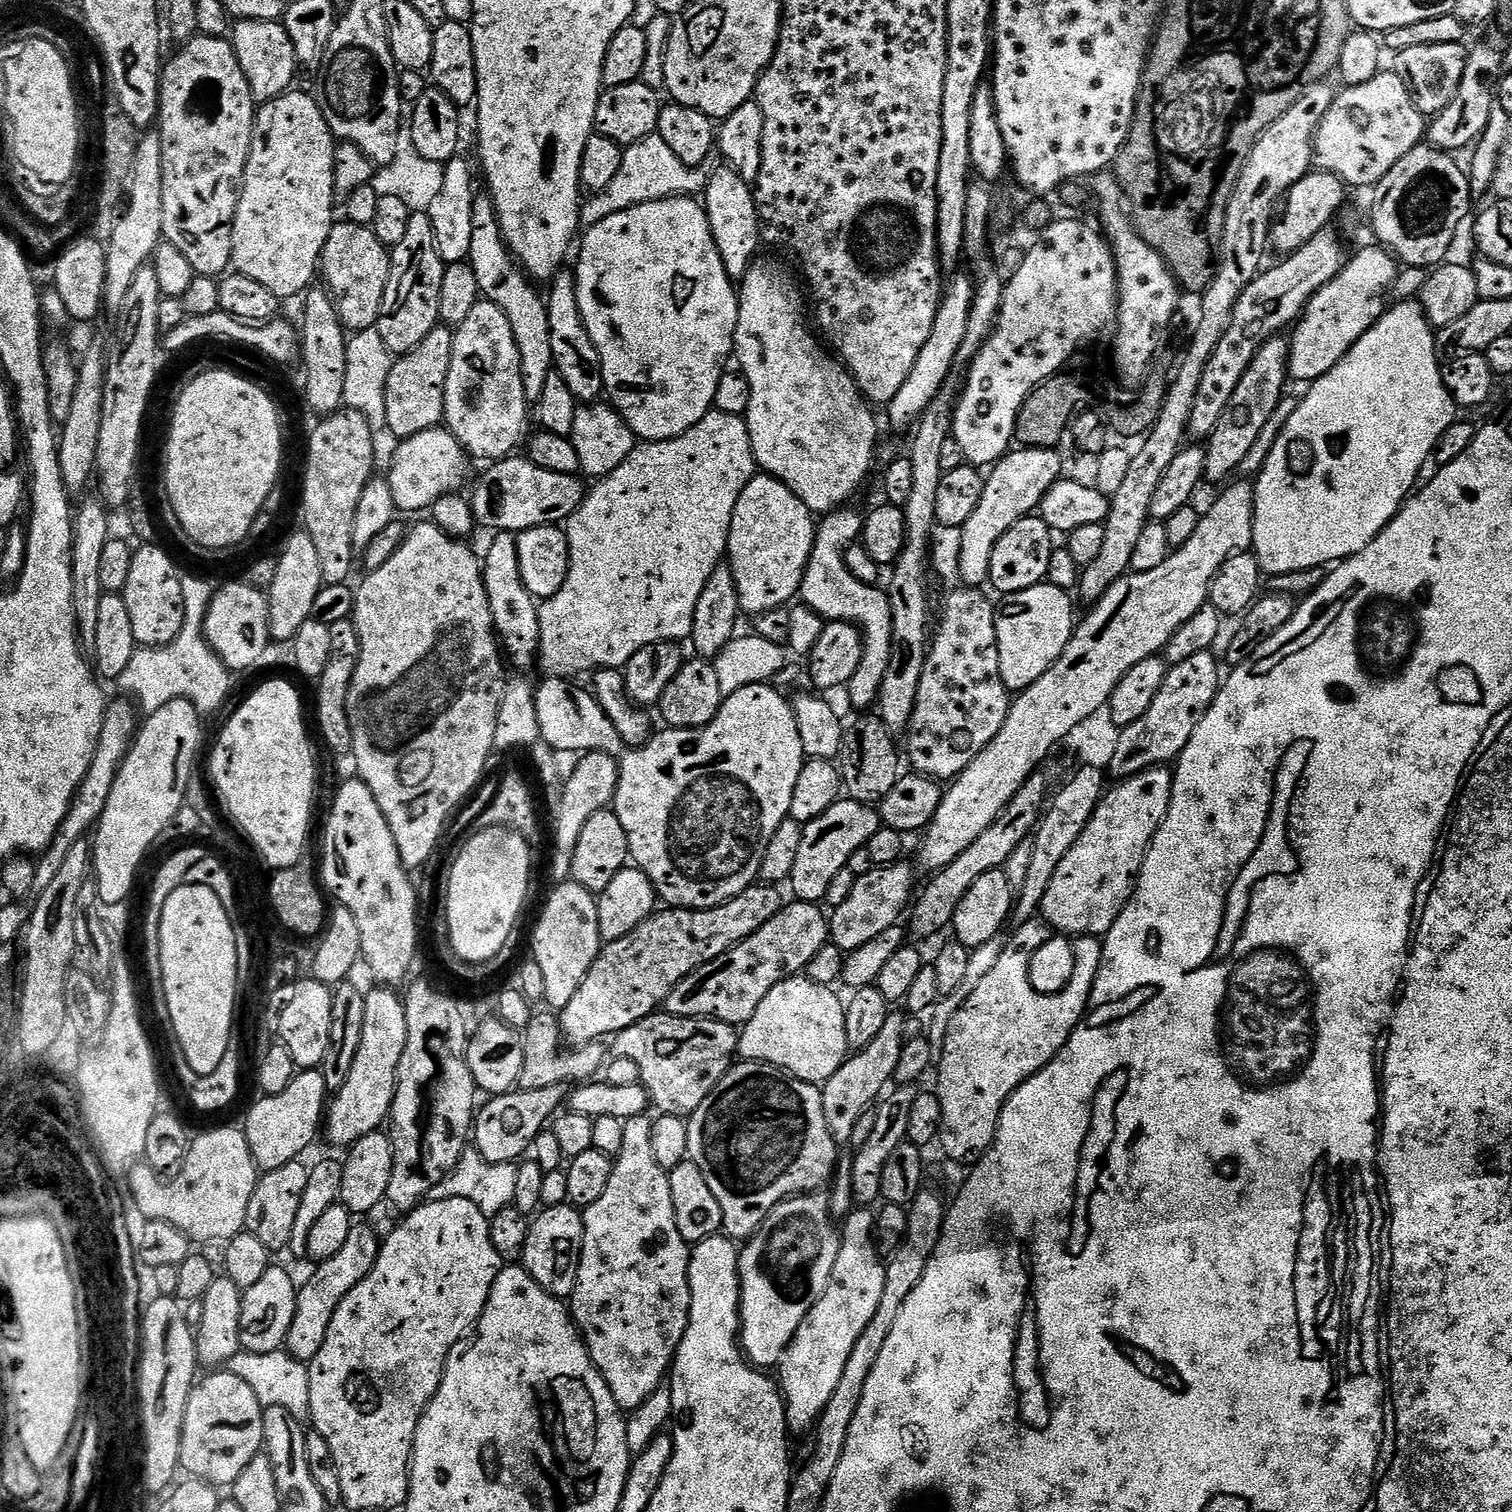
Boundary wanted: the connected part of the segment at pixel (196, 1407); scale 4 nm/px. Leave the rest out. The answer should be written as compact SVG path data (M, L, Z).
M212 1370L204 1375L192 1385L192 1393L186 1402L186 1418L182 1426L180 1443L180 1468L188 1471L189 1477L207 1484L230 1486L238 1478L238 1474L242 1474L242 1470L250 1466L253 1458L261 1455L264 1447L262 1418L265 1407L258 1402L258 1394L250 1390L250 1385L242 1382L242 1378L238 1378L238 1374L234 1374L231 1370Z

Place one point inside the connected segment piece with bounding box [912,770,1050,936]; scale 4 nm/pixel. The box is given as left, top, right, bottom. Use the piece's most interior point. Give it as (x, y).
(990, 852)

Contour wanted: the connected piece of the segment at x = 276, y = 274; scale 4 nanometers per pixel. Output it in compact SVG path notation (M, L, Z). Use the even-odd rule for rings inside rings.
M289 90L283 96L274 98L268 104L259 105L252 131L252 141L250 142L250 154L246 162L244 178L240 185L238 199L236 201L236 213L232 223L232 263L231 267L240 272L246 278L254 278L254 282L262 282L266 290L274 290L274 294L281 298L287 298L292 295L303 293L305 289L313 283L311 281L318 276L318 269L322 264L326 238L330 234L334 217L332 217L332 208L334 209L334 154L338 143L333 136L326 118L322 114L320 105L315 95L307 96L304 92Z

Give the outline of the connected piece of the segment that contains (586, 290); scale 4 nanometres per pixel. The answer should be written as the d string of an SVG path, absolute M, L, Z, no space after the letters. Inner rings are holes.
M676 195L664 200L648 201L604 218L597 225L589 227L583 236L578 244L580 257L576 260L576 268L574 267L578 310L582 310L582 322L586 322L586 330L590 330L590 338L594 338L594 346L598 346L598 354L602 358L602 378L607 399L641 441L669 440L686 434L686 430L694 427L707 412L713 411L718 382L734 356L740 309L737 285L726 274L726 266L722 266L722 254L718 254L718 246L714 242L714 234L710 230L703 203L691 195Z

